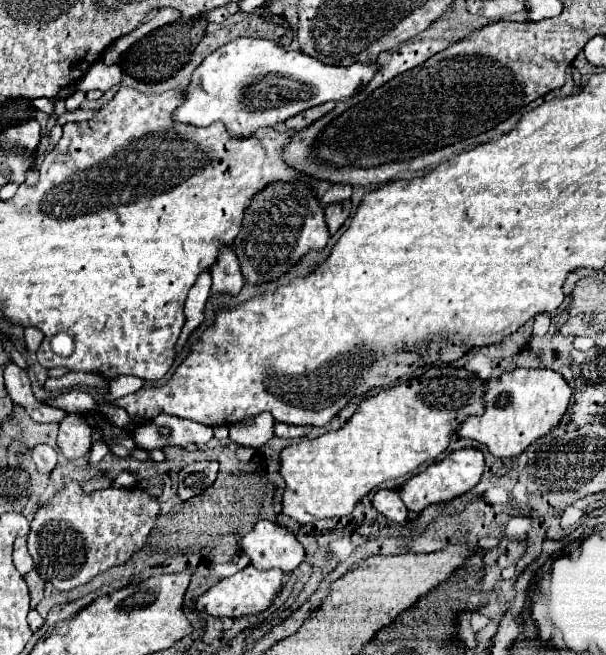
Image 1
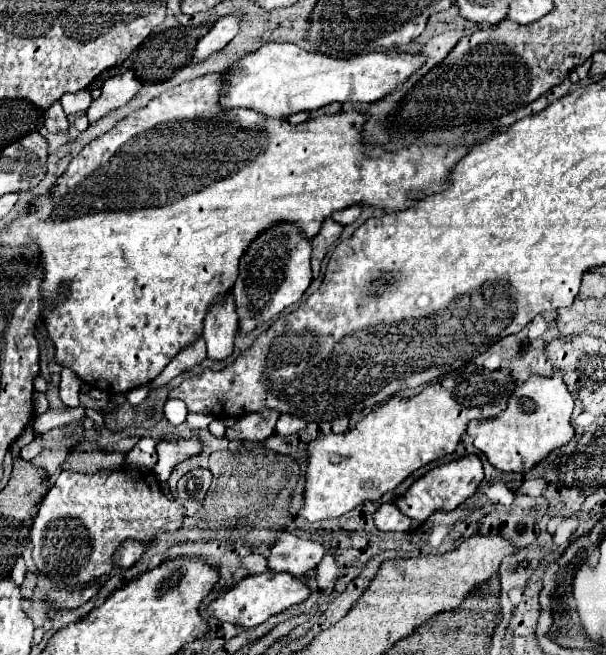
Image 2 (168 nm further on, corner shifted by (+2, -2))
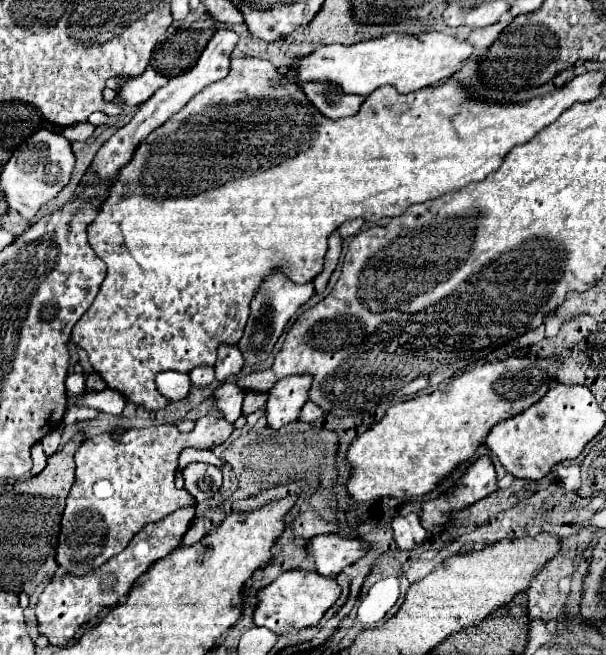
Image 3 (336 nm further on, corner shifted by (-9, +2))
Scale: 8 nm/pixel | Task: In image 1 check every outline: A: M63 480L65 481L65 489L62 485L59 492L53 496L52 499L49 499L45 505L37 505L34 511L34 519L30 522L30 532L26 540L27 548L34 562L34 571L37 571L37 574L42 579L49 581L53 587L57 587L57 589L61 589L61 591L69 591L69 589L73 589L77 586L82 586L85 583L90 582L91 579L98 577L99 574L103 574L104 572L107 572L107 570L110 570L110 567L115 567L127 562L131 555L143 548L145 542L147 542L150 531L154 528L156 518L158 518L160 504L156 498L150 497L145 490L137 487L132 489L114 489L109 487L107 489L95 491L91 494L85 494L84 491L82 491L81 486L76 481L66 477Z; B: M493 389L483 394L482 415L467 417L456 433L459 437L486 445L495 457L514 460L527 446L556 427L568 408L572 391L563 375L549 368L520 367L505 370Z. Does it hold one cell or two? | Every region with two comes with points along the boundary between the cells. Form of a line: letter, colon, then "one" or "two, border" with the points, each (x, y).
A: one
B: one

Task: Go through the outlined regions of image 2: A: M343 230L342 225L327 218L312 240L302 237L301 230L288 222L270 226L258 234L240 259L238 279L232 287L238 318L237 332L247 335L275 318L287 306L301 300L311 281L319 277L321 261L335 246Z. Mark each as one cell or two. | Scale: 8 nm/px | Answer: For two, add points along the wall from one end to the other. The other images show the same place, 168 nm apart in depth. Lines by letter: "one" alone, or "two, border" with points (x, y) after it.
A: two, border (311, 240), (309, 263), (311, 275), (314, 278)

